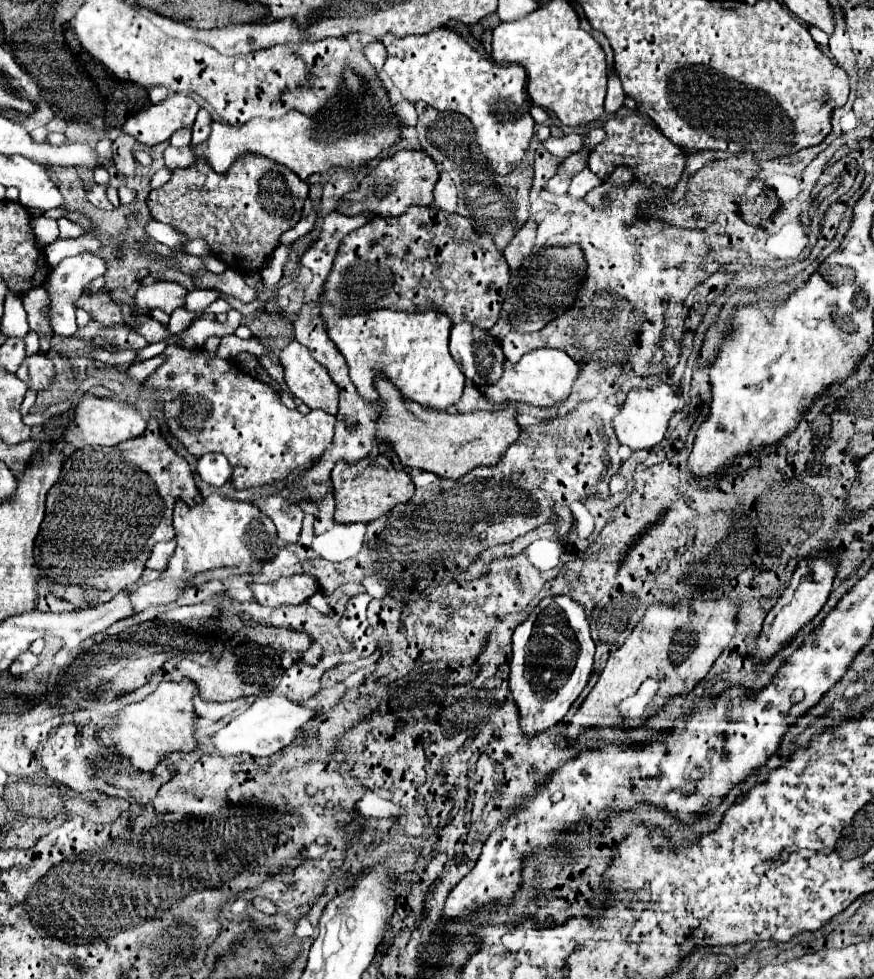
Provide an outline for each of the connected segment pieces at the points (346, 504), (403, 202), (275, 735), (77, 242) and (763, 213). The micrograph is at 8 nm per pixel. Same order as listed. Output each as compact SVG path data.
M384 455L364 457L354 465L338 461L332 469L332 483L336 499L336 523L372 523L384 517L394 505L406 503L414 495L414 483L410 475L394 469L390 459L386 459Z
M400 151L400 155L382 159L372 173L366 173L356 191L346 193L338 201L338 211L346 215L372 213L376 217L398 217L412 205L430 205L432 187L438 179L434 161L420 151Z
M278 695L256 697L256 701L252 703L252 707L248 711L244 711L236 719L232 719L220 731L212 733L208 739L214 747L214 755L220 755L220 757L232 757L232 755L242 755L242 753L248 753L254 757L268 757L272 753L284 749L286 745L290 745L296 737L296 731L306 721L310 721L314 715L316 713L312 709L300 707L292 701L288 701L286 697L278 697Z
M82 235L82 237L76 237L76 239L56 239L54 243L50 243L44 249L44 255L46 255L48 265L54 269L66 257L72 257L72 255L78 255L78 253L84 253L84 251L96 251L98 247L100 247L98 239Z
M770 187L762 189L762 195L756 197L754 203L740 203L740 215L750 225L760 225L762 221L770 219L778 209L778 197Z

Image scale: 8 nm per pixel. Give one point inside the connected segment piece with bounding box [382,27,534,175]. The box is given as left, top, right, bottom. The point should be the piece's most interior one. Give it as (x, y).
(440, 68)

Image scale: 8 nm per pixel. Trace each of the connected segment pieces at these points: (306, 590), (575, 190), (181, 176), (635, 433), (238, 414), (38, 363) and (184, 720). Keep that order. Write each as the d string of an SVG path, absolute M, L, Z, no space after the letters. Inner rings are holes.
M290 575L266 585L250 583L248 587L254 593L254 599L264 607L298 605L318 591L318 583L310 575Z
M588 167L584 169L584 171L580 171L574 179L572 179L572 183L570 183L570 189L568 189L568 193L572 195L572 197L576 197L576 199L580 199L580 197L584 197L588 191L592 191L594 187L598 187L598 185L602 185L606 179L608 179L610 175L606 175L604 179L602 177L598 177L598 175L594 175Z
M246 155L228 169L228 175L216 175L210 167L204 167L204 163L172 171L166 185L150 191L148 207L156 221L172 225L188 239L204 237L222 263L240 275L250 275L260 271L268 261L278 237L300 221L306 199L308 183L294 171L270 159ZM262 179L264 197L260 197Z
M664 383L654 385L652 389L630 389L624 405L620 407L620 413L612 419L612 427L616 431L618 443L626 445L634 451L658 445L664 439L670 415L674 411L680 411L682 407L684 407L684 401L680 397L676 397L674 389Z
M168 345L164 353L164 365L146 379L148 391L144 397L162 403L170 431L184 443L188 453L196 457L202 457L204 453L224 453L234 465L232 481L236 489L250 489L264 483L282 481L296 469L312 467L332 445L336 421L334 415L320 409L314 409L308 415L302 415L296 409L288 409L266 383L244 375L236 365L232 365L232 361L218 359L214 353L206 353L204 349L188 351L184 347Z
M34 353L34 355L28 355L22 365L18 367L16 375L28 383L30 389L46 389L48 383L54 379L54 365L52 361L46 357L46 355L40 355L40 353Z
M192 681L160 683L154 693L150 693L142 701L126 705L124 711L110 719L110 725L100 727L96 731L96 741L114 755L126 757L138 771L152 771L158 761L174 751L192 751L196 747L196 741L192 737L196 719L192 705L194 691L196 685Z

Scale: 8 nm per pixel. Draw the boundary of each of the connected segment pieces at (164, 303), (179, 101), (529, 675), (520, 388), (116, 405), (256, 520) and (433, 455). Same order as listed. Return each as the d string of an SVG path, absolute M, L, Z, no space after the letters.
M158 281L154 285L140 285L134 295L134 307L140 313L150 313L152 309L162 309L172 313L176 307L184 305L186 289L174 281Z
M174 93L166 101L150 105L130 117L124 123L124 131L144 145L156 145L168 141L178 129L192 127L198 109L200 107L192 97Z
M570 595L544 597L514 631L510 691L520 709L522 731L532 737L564 719L592 673L594 641L584 605Z
M534 349L522 355L518 363L504 363L504 373L496 383L484 385L482 393L488 401L492 403L508 403L508 401L520 401L528 405L538 405L538 407L550 407L560 401L564 401L572 389L574 379L578 377L578 365L558 349Z
M84 397L76 405L76 417L70 423L70 429L66 433L66 441L74 445L76 449L82 449L86 445L118 445L122 441L140 437L148 427L148 421L142 417L138 405L120 401L120 399L98 399L98 397Z
M218 493L208 495L200 503L194 503L194 507L188 507L188 503L178 499L174 507L174 529L178 545L168 569L164 571L164 577L160 581L139 586L130 592L132 606L138 613L145 610L148 605L164 605L174 601L186 589L186 581L198 573L250 563L260 565L274 559L278 551L278 545L274 541L274 523L268 519L266 513L260 511L260 507L248 501L222 497Z
M376 377L374 387L378 391L376 407L380 409L380 417L376 421L376 441L390 445L400 463L406 467L458 479L474 467L496 465L508 445L520 435L520 427L514 419L516 411L512 405L506 405L498 411L446 413L420 407L418 403L406 399L386 377Z

